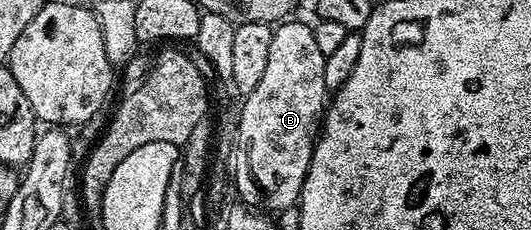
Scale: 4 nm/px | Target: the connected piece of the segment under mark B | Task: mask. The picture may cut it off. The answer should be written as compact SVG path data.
M282 21L274 29L271 48L267 51L267 68L259 79L259 84L255 84L251 93L244 95L242 102L245 103L240 103L237 116L237 141L231 159L231 182L235 187L235 194L241 197L238 199L244 205L260 208L265 212L280 212L300 203L313 146L317 143L317 135L327 109L327 91L323 80L326 55L319 52L315 45L312 25L308 21L293 21Z

